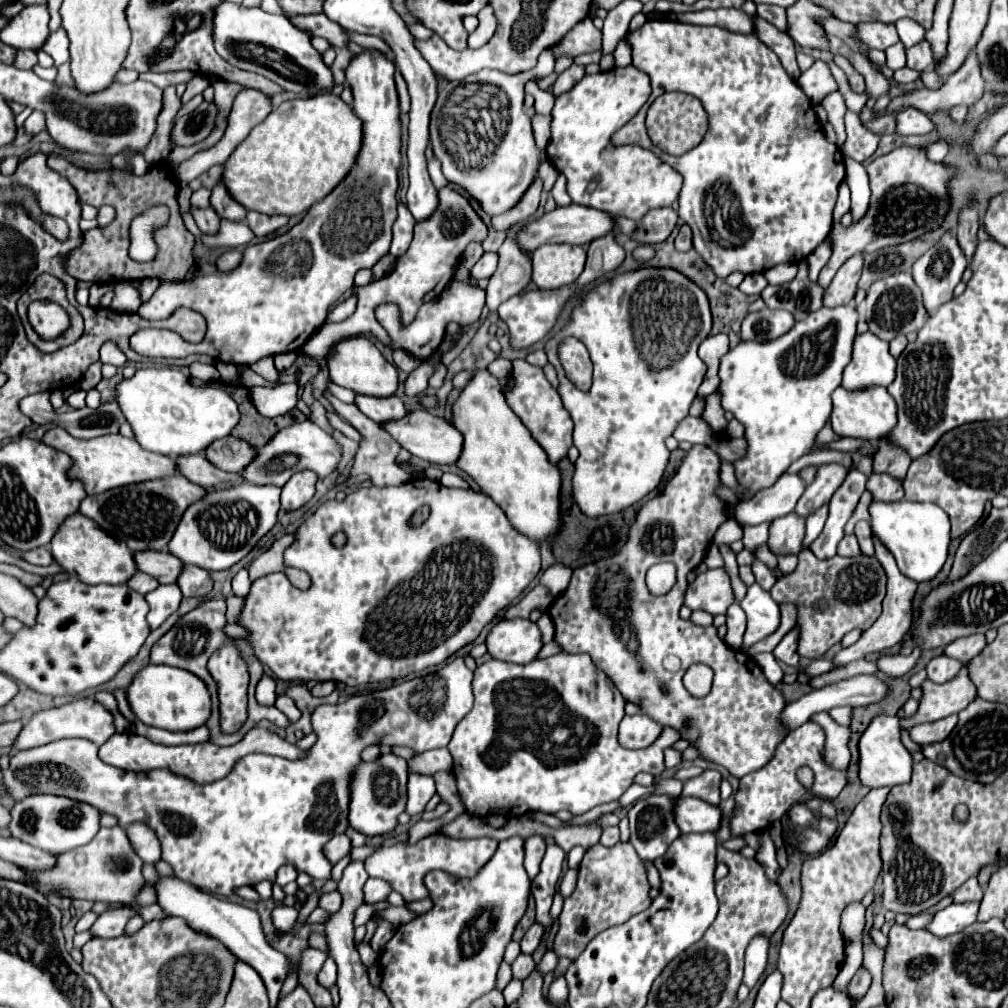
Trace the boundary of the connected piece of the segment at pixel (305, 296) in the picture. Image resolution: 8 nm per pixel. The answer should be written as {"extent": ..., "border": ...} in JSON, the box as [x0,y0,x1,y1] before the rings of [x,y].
{"extent":[138,49,400,365],"border":[[[364,49],[354,55],[348,69],[346,81],[352,85],[354,93],[354,111],[364,121],[364,139],[362,151],[356,163],[356,169],[320,203],[312,205],[306,217],[294,225],[288,233],[278,235],[270,241],[250,245],[244,251],[244,259],[234,271],[220,271],[214,265],[198,261],[200,275],[186,283],[166,283],[160,281],[156,293],[140,305],[138,315],[144,319],[168,319],[176,307],[188,307],[204,315],[208,321],[206,337],[200,343],[186,343],[176,357],[188,357],[192,353],[206,353],[216,361],[234,363],[234,365],[252,365],[260,357],[276,355],[284,351],[300,349],[318,329],[324,325],[330,307],[340,299],[346,289],[352,289],[354,275],[360,269],[374,267],[390,249],[392,223],[396,221],[396,189],[398,189],[398,167],[400,167],[400,107],[398,93],[394,83],[396,67],[394,63],[378,49]]]}

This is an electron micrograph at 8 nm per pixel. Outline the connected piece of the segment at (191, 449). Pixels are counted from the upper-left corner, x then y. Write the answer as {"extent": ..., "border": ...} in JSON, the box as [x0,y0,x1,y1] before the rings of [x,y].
{"extent":[116,366,240,457],"border":[[[175,366],[138,369],[134,377],[118,383],[116,389],[116,401],[132,425],[136,441],[144,449],[168,457],[204,453],[212,441],[228,437],[240,419],[236,401],[220,385],[194,387]]]}

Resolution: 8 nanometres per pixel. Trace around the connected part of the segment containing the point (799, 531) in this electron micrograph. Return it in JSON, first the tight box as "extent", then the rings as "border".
{"extent":[768,513,804,555],"border":[[[788,513],[780,519],[774,519],[770,523],[770,537],[768,537],[768,547],[774,555],[796,555],[802,549],[802,539],[804,539],[804,519]]]}

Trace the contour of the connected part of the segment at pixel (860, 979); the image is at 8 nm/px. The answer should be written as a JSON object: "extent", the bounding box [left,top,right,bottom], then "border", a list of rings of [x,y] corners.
{"extent":[848,969,872,1003],"border":[[[858,969],[856,971],[856,975],[848,983],[848,993],[850,993],[854,1003],[858,1003],[866,995],[866,991],[870,987],[870,981],[872,981],[872,977],[870,977],[870,973],[866,969]]]}

